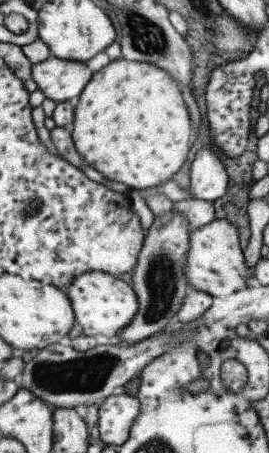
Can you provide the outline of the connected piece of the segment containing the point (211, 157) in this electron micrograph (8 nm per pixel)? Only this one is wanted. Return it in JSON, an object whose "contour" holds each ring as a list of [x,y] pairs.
{"contour":[[[210,142],[198,144],[195,154],[195,162],[189,167],[189,192],[191,198],[203,201],[213,202],[227,195],[228,177],[225,167],[219,164],[215,152],[211,150]]]}

